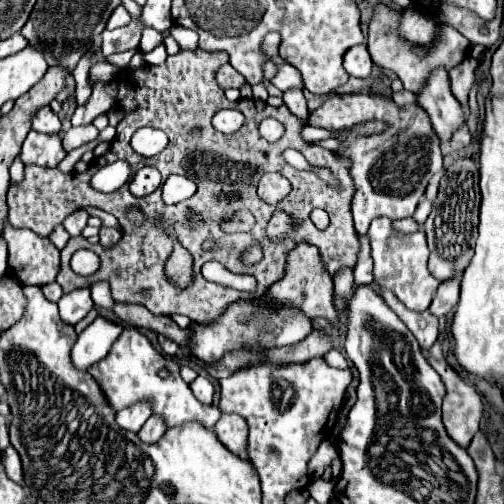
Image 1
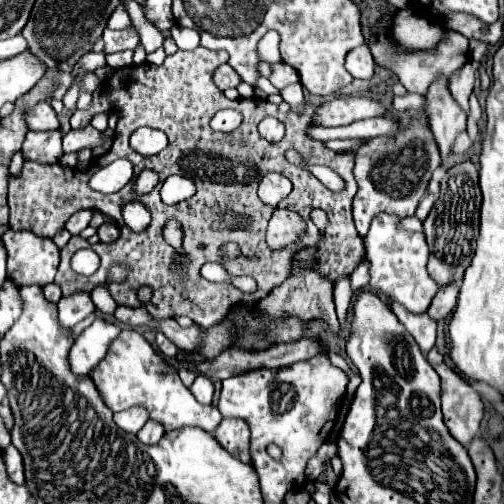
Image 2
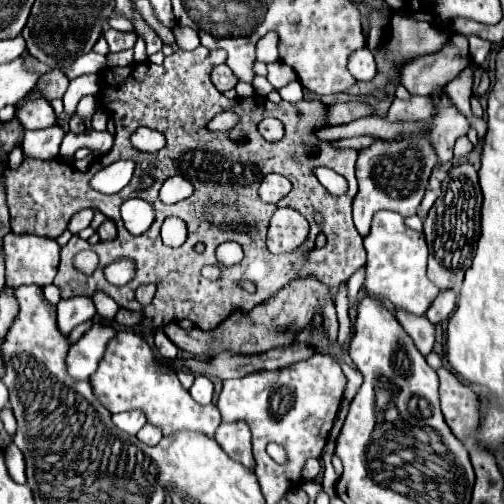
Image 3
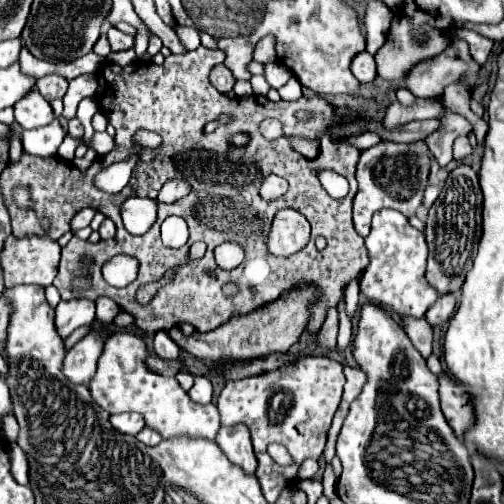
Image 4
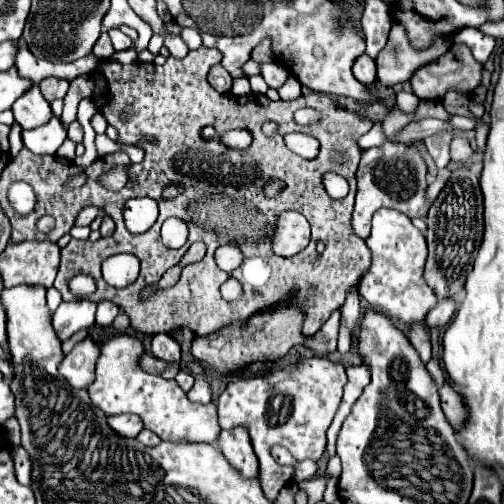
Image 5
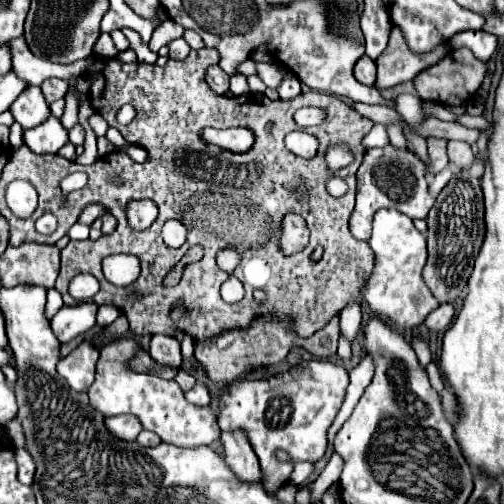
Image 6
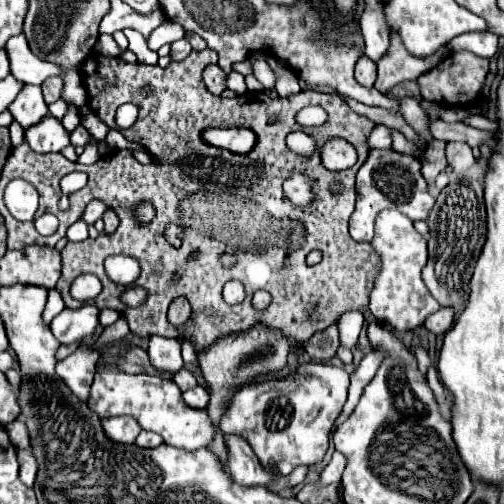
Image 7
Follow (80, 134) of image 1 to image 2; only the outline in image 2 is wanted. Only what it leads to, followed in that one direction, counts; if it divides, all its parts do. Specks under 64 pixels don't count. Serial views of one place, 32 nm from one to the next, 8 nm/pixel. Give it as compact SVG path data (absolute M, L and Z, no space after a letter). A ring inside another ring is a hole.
M84 126L84 128L78 128L78 130L70 130L68 134L64 134L64 140L62 140L62 148L64 148L66 154L74 152L74 150L90 147L94 149L98 146L109 150L112 146L112 139L105 138L94 126Z

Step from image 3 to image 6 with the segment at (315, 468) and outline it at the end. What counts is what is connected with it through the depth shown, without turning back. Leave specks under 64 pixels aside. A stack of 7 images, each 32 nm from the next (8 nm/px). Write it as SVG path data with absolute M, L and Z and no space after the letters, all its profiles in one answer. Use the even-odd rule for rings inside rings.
M298 462L294 466L294 472L292 472L292 484L300 486L302 482L306 482L310 478L312 472L314 472L314 464L312 462Z

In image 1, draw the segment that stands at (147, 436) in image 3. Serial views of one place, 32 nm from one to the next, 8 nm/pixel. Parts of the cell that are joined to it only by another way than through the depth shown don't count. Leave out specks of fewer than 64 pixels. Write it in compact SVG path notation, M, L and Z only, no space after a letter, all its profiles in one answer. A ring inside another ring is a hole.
M152 414L152 416L150 416L150 420L140 428L138 436L140 436L140 440L142 440L142 442L154 444L154 442L158 442L158 440L160 440L160 436L162 436L164 432L166 432L166 422L164 422L164 418L160 418L160 416Z

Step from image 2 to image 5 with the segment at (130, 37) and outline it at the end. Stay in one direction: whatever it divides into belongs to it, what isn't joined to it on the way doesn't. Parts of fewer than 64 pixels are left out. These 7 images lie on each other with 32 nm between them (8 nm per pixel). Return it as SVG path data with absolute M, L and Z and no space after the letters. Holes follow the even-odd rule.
M112 28L112 30L108 32L108 36L110 36L110 40L112 40L114 50L128 50L128 48L132 48L132 40L130 40L126 34L118 34L118 28Z

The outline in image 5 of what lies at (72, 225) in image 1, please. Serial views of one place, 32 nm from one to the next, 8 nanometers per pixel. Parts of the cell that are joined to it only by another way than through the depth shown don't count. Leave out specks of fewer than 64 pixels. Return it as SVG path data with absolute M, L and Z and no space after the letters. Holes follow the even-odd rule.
M88 206L88 208L84 208L84 210L80 212L80 216L76 216L74 226L90 226L90 222L92 222L98 214L100 214L100 210L98 210L98 208Z

